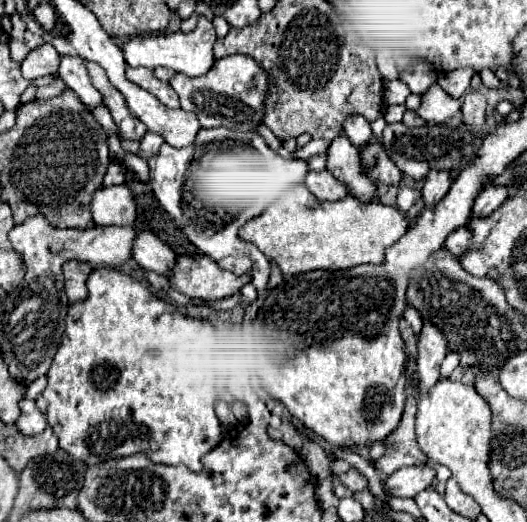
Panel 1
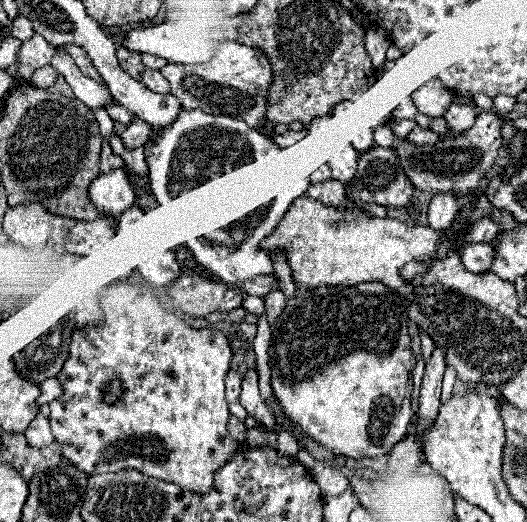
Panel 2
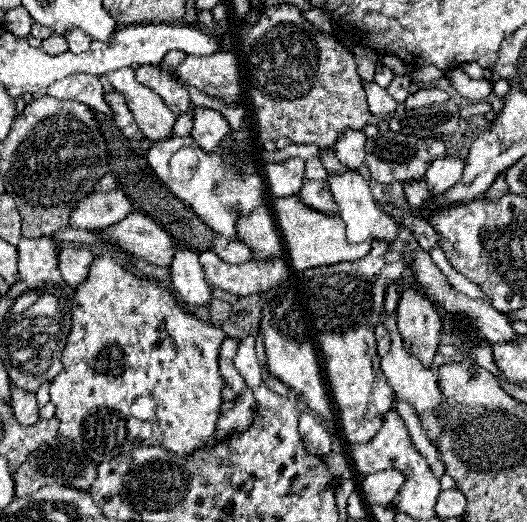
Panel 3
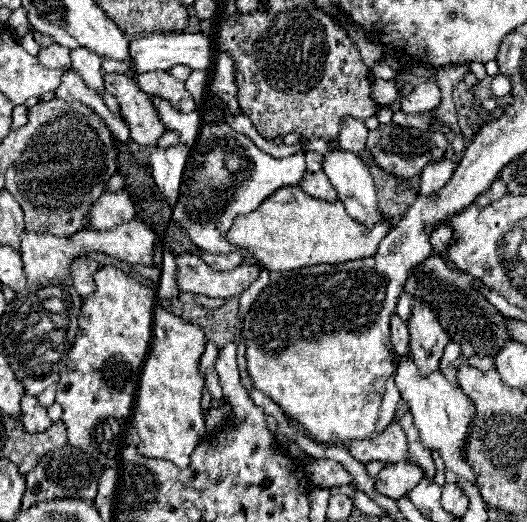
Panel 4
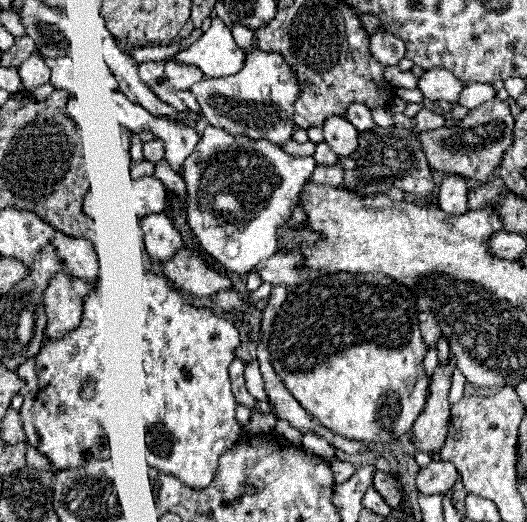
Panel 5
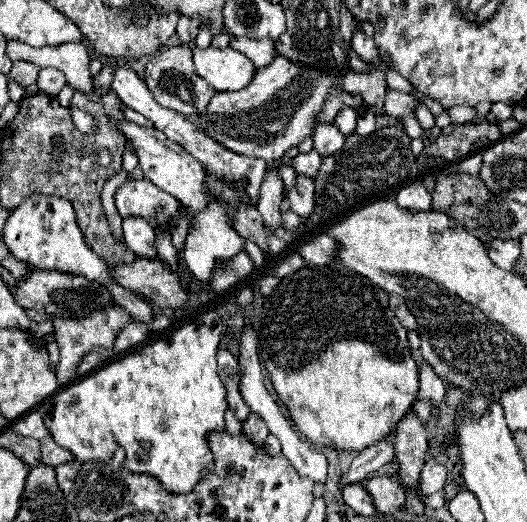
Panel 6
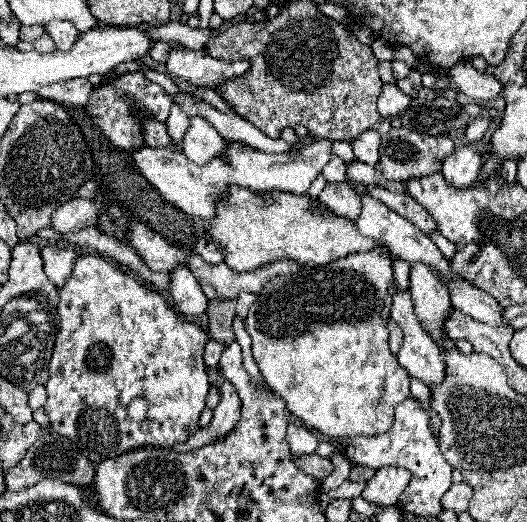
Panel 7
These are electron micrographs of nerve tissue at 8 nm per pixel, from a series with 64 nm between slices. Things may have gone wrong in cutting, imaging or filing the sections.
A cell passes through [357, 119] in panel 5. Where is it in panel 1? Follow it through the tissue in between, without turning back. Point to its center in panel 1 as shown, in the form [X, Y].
[358, 131]

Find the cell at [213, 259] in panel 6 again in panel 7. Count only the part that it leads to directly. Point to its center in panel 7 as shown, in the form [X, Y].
[194, 188]

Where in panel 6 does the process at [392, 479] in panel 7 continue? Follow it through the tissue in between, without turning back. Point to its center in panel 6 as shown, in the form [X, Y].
[433, 477]

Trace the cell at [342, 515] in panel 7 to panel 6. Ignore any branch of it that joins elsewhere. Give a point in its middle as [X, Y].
[356, 496]

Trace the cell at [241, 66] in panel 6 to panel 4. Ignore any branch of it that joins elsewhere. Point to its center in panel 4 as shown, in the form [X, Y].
[156, 52]

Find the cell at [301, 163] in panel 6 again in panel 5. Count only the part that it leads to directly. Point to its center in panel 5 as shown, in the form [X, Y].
[324, 156]

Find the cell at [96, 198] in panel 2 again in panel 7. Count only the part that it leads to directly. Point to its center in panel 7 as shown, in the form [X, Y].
[70, 218]

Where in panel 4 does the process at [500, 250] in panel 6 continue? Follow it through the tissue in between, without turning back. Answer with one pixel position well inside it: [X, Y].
[442, 235]

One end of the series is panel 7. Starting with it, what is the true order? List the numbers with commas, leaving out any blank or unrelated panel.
7, 3, 4, 1, 2, 5, 6

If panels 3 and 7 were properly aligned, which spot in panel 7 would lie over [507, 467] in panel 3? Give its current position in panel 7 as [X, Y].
[515, 465]

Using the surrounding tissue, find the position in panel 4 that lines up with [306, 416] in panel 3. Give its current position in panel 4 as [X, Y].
[280, 419]

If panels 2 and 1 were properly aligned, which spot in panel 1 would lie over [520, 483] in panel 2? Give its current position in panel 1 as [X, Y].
[515, 476]

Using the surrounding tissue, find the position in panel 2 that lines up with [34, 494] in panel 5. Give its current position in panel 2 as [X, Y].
[63, 499]

